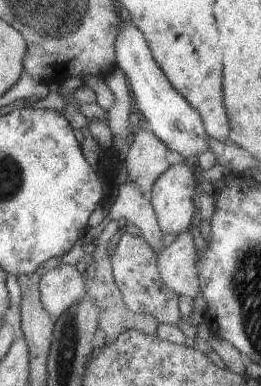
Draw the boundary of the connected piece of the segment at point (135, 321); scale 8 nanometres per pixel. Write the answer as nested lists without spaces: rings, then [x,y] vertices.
[[[108,255],[105,258],[98,259],[96,264],[96,276],[89,278],[85,273],[85,287],[87,296],[94,299],[101,308],[99,312],[99,326],[105,332],[103,344],[114,342],[114,339],[122,332],[128,329],[142,331],[148,335],[154,335],[157,332],[158,322],[152,316],[144,313],[132,312],[123,301],[123,294],[116,284],[113,276],[112,259]]]

